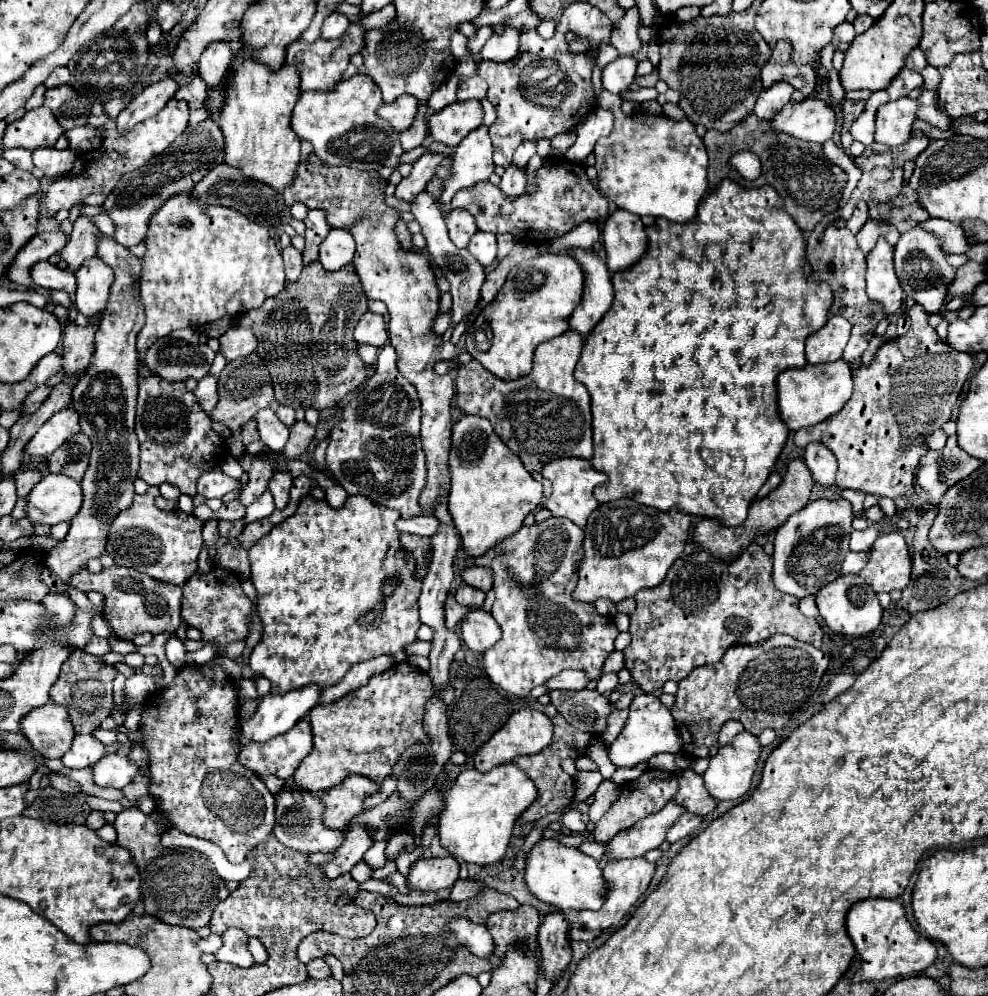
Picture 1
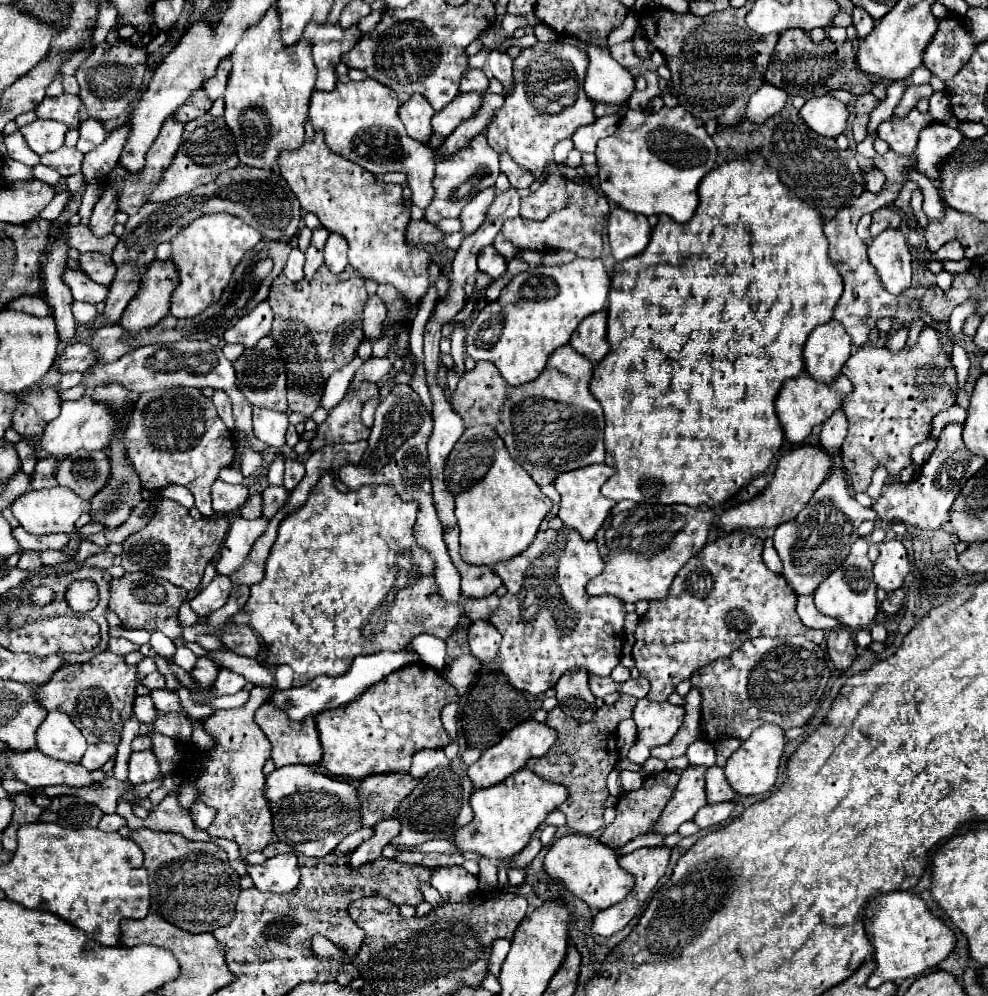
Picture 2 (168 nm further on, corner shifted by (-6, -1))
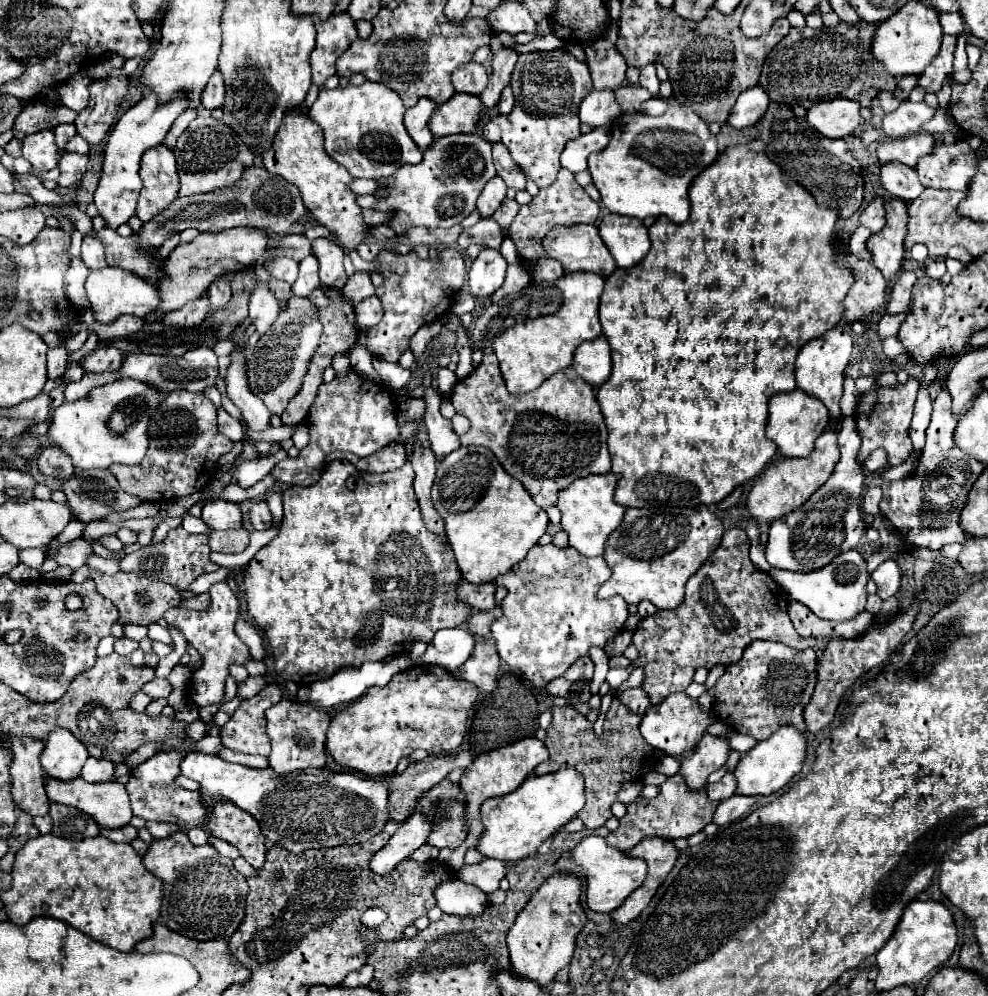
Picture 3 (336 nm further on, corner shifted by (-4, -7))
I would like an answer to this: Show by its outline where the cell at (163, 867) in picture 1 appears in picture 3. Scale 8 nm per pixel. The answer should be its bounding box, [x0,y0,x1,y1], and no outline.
[143,833,249,941]

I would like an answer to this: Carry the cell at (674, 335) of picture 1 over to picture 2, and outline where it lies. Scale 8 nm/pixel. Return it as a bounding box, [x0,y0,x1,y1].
[589,155,843,507]

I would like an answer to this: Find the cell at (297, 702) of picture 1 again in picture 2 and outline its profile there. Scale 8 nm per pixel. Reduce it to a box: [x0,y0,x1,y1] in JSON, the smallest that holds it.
[269,649,421,721]

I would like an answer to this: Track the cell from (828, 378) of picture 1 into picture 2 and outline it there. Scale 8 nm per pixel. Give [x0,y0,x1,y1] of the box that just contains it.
[775,373,853,445]

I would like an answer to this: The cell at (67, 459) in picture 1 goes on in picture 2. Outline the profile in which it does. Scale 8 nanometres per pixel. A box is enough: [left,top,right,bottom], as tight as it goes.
[57,451,109,501]

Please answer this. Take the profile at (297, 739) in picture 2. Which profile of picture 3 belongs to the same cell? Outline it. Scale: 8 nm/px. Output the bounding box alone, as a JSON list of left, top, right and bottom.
[265,699,329,773]

